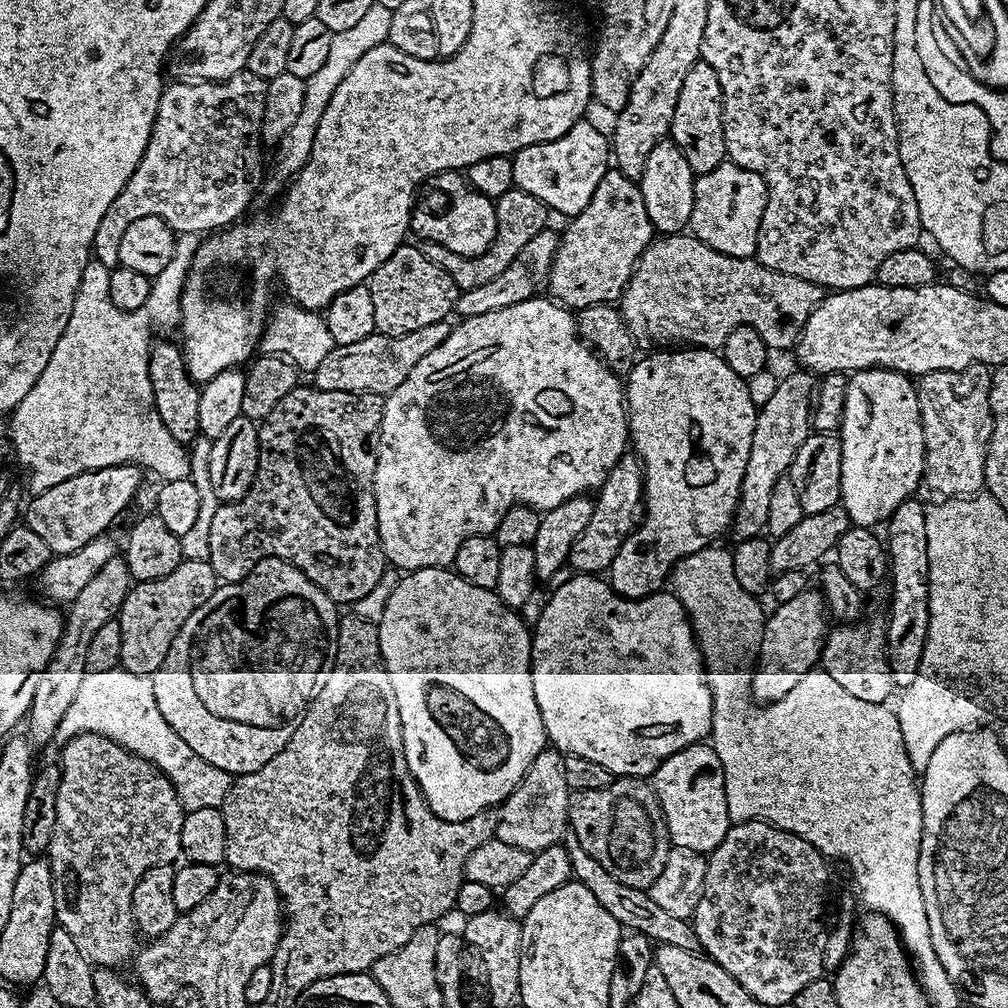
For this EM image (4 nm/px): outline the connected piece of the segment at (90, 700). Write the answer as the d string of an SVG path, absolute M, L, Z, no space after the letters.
M121 667L102 670L98 674L85 672L74 703L66 709L66 714L62 714L62 722L58 722L55 743L63 746L87 732L112 739L126 751L135 752L152 763L176 788L177 798L188 812L203 808L223 809L234 779L233 773L210 766L210 762L198 758L198 754L194 754L194 750L174 734L166 718L162 718L158 702L154 702L151 676L130 674Z

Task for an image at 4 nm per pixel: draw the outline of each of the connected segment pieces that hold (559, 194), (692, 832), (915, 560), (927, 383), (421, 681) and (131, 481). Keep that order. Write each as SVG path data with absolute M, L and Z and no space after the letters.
M581 118L571 130L550 142L531 144L512 156L515 187L534 194L553 213L561 212L564 218L578 215L590 202L602 174L610 167L610 140L588 121Z
M711 743L691 744L678 750L678 754L670 754L670 758L663 760L658 770L652 773L650 783L660 803L672 848L685 848L707 854L720 845L722 838L726 838L730 827L726 810L726 782L722 762L716 751L712 749Z
M913 498L907 500L906 502L902 502L902 506L898 506L898 510L894 510L894 514L886 522L886 529L888 528L888 536L886 535L886 547L888 549L888 576L890 577L890 584L892 580L892 601L888 604L888 612L886 611L886 623L888 625L888 665L892 671L892 683L897 689L900 690L908 688L910 686L910 682L914 682L914 674L918 674L918 666L922 662L922 650L926 646L926 630L928 629L928 623L930 622L930 586L928 585L928 579L930 578L930 558L926 558L926 508L923 503L920 505L918 501L919 499Z
M977 363L962 370L942 370L919 377L916 393L924 435L924 480L934 491L941 492L941 497L974 496L984 488L986 454L992 437L991 381L989 365Z
M420 568L417 572L409 572L397 579L396 589L394 594L390 594L390 602L386 602L386 610L378 622L378 627L380 629L380 657L384 660L385 670L392 673L394 698L398 698L398 714L402 722L402 742L406 762L430 810L443 820L462 822L466 818L474 818L474 814L495 809L503 804L505 798L518 786L518 782L522 782L526 770L530 770L530 766L546 746L542 714L534 698L532 632L529 625L525 624L519 611L506 606L506 602L502 602L502 598L498 598L498 594L493 589L474 586L466 582L466 578L462 578L455 570Z
M119 464L109 468L99 468L93 472L83 472L50 490L35 493L26 504L26 527L34 530L53 554L70 554L80 550L86 542L107 533L112 523L124 512L140 488L141 469L134 464Z

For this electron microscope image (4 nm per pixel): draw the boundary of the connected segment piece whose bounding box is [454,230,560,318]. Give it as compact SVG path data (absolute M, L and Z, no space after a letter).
M545 230L534 234L522 250L518 250L514 262L498 274L498 278L485 282L483 286L474 286L473 288L463 289L456 297L456 306L454 309L457 317L477 316L478 314L490 314L490 310L503 310L506 306L518 306L518 302L526 302L537 295L536 292L545 287L550 274L550 266L554 262L556 248L560 244L560 236L552 233L551 230Z

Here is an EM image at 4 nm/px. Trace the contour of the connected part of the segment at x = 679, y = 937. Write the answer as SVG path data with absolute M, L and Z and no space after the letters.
M565 835L562 843L570 854L575 883L586 886L586 890L590 890L590 894L598 898L598 903L608 913L614 914L614 918L621 926L634 932L641 932L645 938L657 945L679 946L680 949L691 952L701 951L696 932L689 921L678 918L675 914L669 914L667 910L662 910L662 906L656 905L654 898L650 898L645 889L626 886L626 882L618 882L618 878L606 874L606 870L602 870L602 866L598 866L598 862L594 862L594 858L586 854L586 850L582 850L576 836Z

